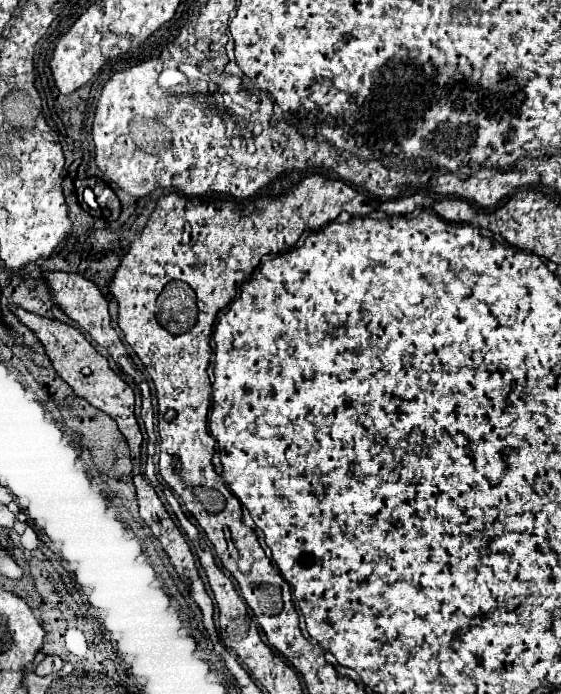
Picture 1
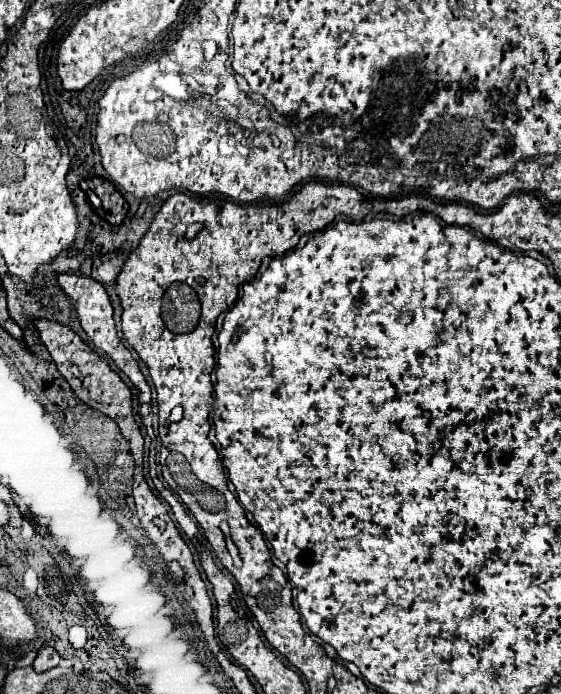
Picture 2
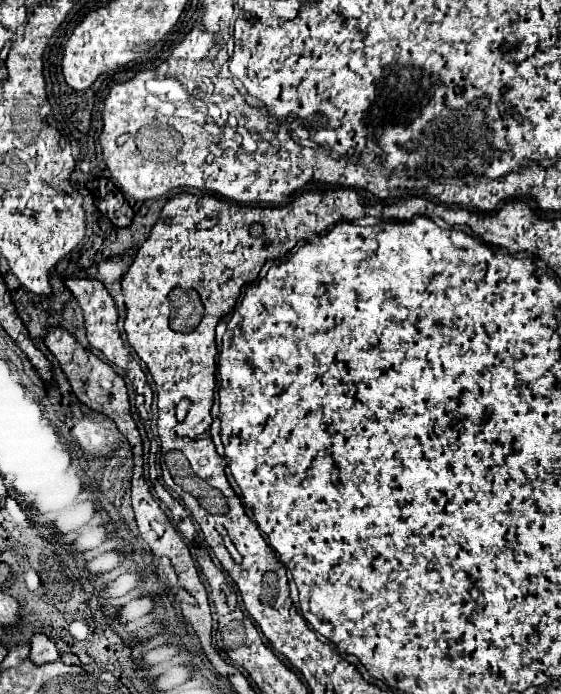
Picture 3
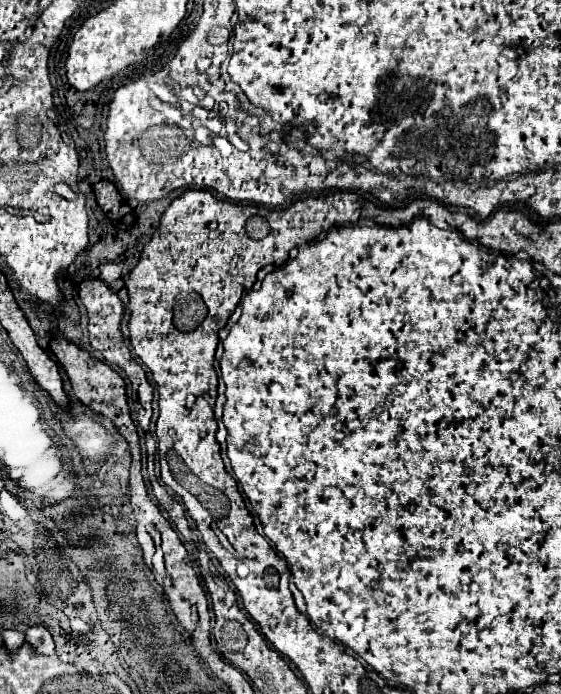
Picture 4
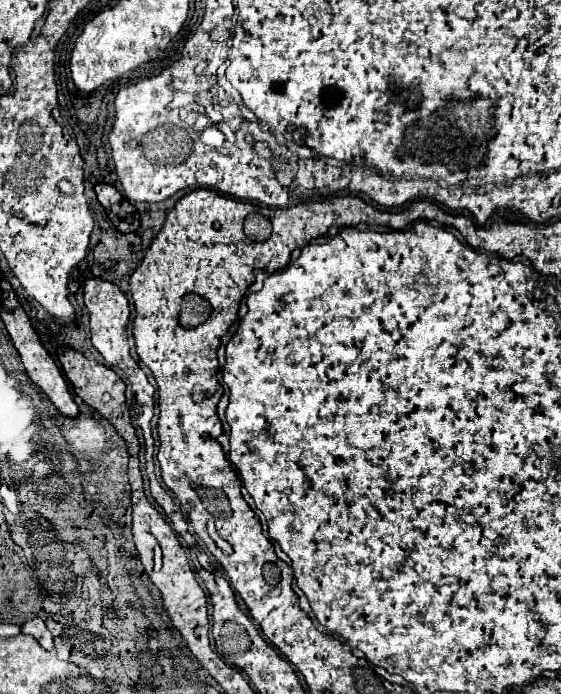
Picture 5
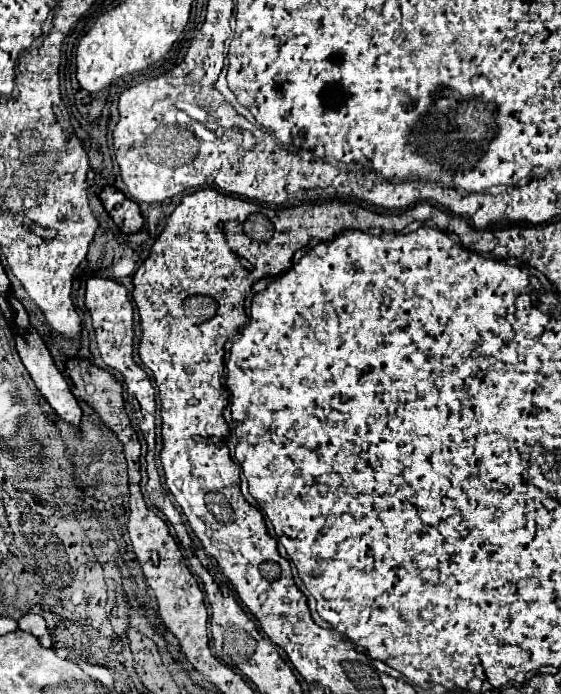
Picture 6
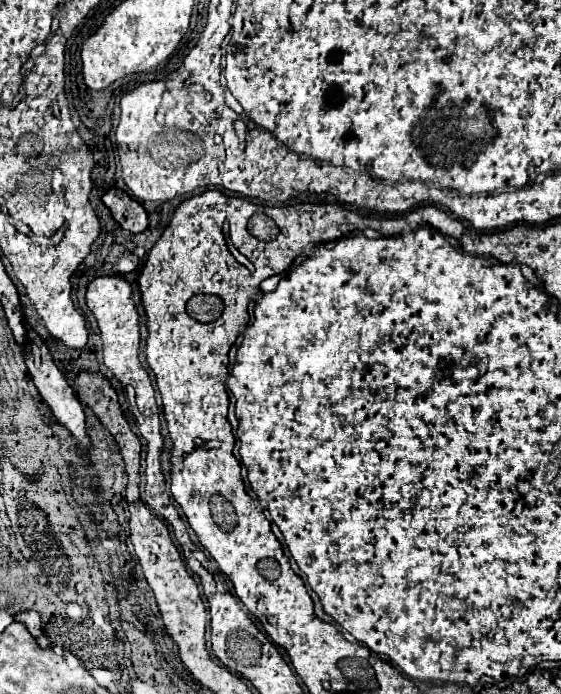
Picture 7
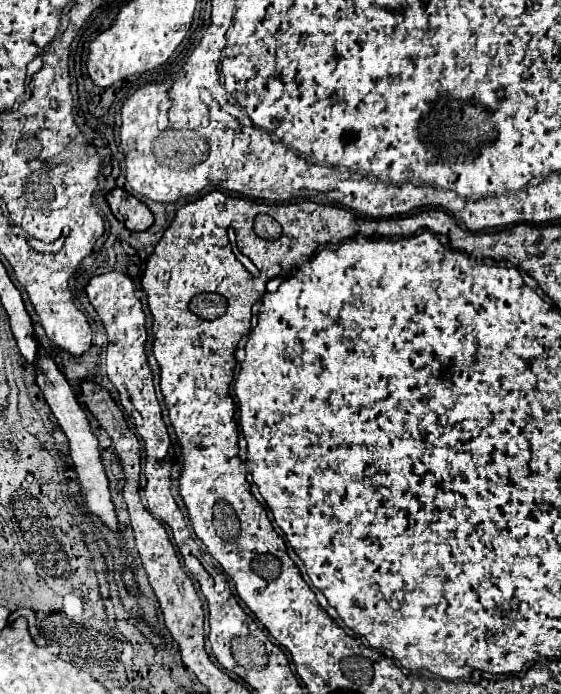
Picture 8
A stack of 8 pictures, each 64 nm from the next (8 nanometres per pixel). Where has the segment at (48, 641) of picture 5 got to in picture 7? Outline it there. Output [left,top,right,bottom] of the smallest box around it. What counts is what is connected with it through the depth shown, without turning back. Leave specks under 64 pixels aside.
[14,610,44,638]

